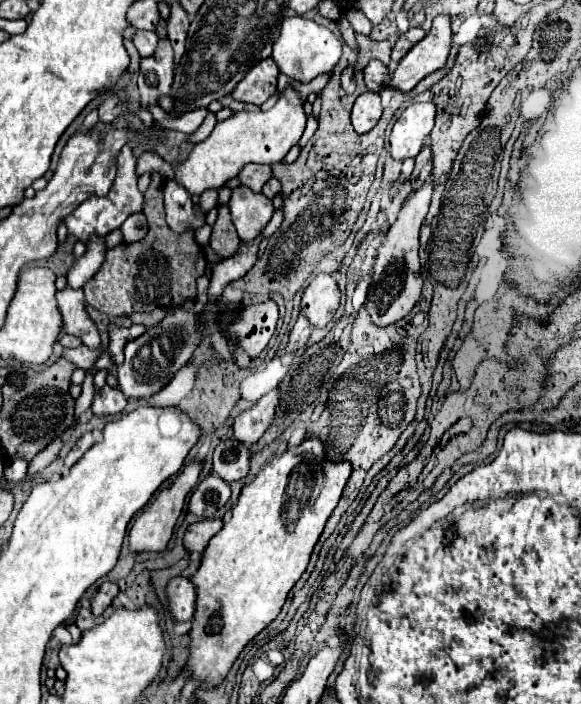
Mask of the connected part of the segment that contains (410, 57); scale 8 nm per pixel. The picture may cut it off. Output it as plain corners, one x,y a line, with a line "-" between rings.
438,16
432,24
432,30
398,62
396,70
390,72
386,88
396,88
410,92
424,76
434,70
444,68
452,44
450,18

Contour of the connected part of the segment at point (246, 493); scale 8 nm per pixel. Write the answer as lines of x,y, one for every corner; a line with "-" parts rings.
308,436
298,446
272,456
254,480
242,488
230,520
210,540
204,550
202,564
192,576
192,582
198,588
198,600
190,630
190,658
186,662
190,678
202,680
202,686
218,686
244,646
280,614
288,592
306,572
310,554
326,526
326,520
338,504
350,474
352,464
348,464
348,460
326,460
324,442
318,436

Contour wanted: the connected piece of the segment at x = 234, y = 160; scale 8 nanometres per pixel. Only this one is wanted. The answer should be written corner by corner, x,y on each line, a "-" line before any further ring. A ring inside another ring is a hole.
288,84
282,90
278,102
270,110
236,112
232,118
218,122
212,134
204,142
196,144
190,156
182,162
180,170
176,172
176,180
190,194
202,194
206,188
222,188
248,162
258,164
280,162
288,154
288,150
300,140
304,128
306,128
304,100
300,92
292,84

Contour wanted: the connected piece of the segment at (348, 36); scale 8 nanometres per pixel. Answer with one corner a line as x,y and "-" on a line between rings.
341,17
339,20
337,20
337,23
340,32
342,32
342,36
344,36
344,42
348,42
348,46
356,46
354,30
346,17

